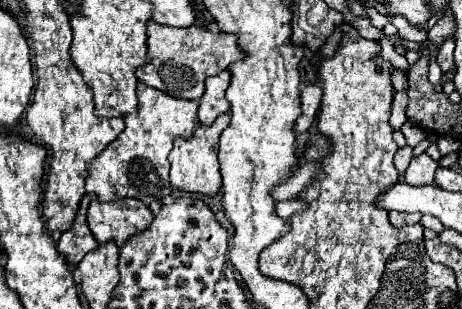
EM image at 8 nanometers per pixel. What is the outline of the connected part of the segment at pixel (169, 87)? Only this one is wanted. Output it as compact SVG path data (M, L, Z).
M153 20L147 22L147 56L149 62L137 70L137 78L147 86L153 86L161 92L167 92L175 98L199 100L205 92L205 78L223 72L229 64L243 58L243 52L237 48L233 34L213 34L201 26L173 28L163 26Z

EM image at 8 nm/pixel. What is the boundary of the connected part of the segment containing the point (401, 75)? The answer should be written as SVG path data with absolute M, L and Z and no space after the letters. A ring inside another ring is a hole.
M393 68L391 70L391 82L395 88L399 88L399 92L407 90L409 88L409 82L407 82L407 72L399 70L399 68Z

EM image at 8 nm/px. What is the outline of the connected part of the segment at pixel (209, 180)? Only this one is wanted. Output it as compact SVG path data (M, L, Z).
M223 114L213 124L197 124L191 138L175 138L173 150L169 154L171 162L171 184L189 192L197 194L217 194L221 188L221 174L219 174L219 162L217 162L217 142L221 132L227 128L231 116Z

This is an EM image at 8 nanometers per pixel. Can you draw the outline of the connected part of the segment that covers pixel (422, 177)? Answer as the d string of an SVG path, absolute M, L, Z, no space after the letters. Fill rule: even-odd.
M421 154L411 160L407 172L405 172L405 182L411 186L435 186L435 172L439 164L431 160L427 154Z

